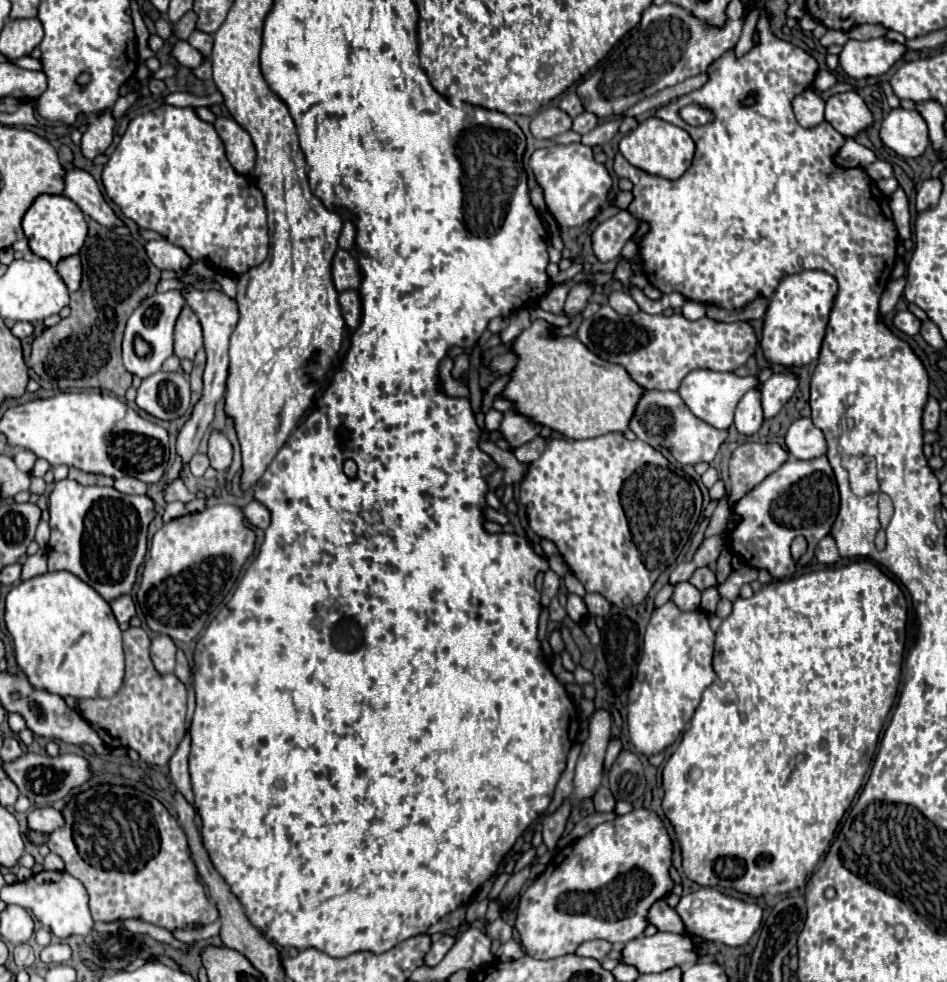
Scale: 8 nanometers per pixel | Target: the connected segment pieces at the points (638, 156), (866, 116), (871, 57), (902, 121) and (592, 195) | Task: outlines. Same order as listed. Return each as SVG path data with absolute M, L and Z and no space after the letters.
M650 117L646 121L642 121L634 131L624 135L620 139L618 149L630 165L634 165L650 175L658 175L664 179L678 179L692 163L694 141L690 139L690 135L684 129L680 129L668 121L662 121L658 117Z
M854 91L834 95L834 101L826 101L826 121L842 133L844 137L854 139L860 131L872 127L872 113Z
M886 37L868 41L848 41L840 53L840 65L852 79L868 79L884 75L902 55L906 47Z
M892 109L880 127L880 139L902 157L918 157L930 145L928 127L918 111Z
M582 143L570 145L552 145L544 149L536 149L528 161L530 171L536 177L544 193L544 201L554 219L564 227L580 227L582 223L596 217L600 205L606 201L606 195L612 187L610 173L602 163L596 163L592 157L592 149Z

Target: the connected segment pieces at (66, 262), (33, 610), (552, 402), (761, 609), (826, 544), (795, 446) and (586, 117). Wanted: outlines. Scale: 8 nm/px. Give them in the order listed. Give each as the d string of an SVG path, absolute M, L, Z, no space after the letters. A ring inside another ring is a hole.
M72 255L72 257L62 259L62 261L56 265L56 271L58 271L58 275L62 277L62 281L66 283L68 291L76 291L76 289L80 287L82 267L80 267L80 257L78 257L78 255Z
M68 571L46 573L16 585L6 597L6 627L14 641L20 671L38 689L74 699L112 697L124 683L124 651L122 631L110 605L82 579Z
M536 319L514 339L512 353L516 355L516 367L510 371L510 381L500 397L512 401L512 409L528 417L532 423L554 429L570 439L590 439L612 431L624 433L644 389L630 379L624 367L596 357L576 337L554 337L554 333L550 331L552 329L540 333L540 319Z
M854 561L850 565L840 565L840 567L830 567L830 569L820 569L820 571L812 571L812 573L806 573L806 575L800 575L796 579L782 579L782 581L772 581L770 585L764 585L758 593L754 593L750 599L742 599L738 597L732 605L732 613L722 621L720 629L716 631L716 643L714 643L714 657L712 657L712 669L716 673L716 679L714 683L702 693L702 701L690 721L690 727L684 731L680 743L678 743L678 749L672 753L672 757L664 763L664 771L662 771L662 787L664 787L664 799L662 799L662 811L664 815L668 817L670 825L674 827L676 831L676 837L678 837L678 843L682 847L682 869L686 873L686 877L690 881L696 881L700 885L706 885L706 887L722 887L722 889L734 889L738 893L744 893L748 897L762 897L766 893L772 893L772 895L778 895L778 893L788 893L792 889L798 889L798 887L804 887L808 877L812 875L818 859L828 851L832 839L834 839L834 831L840 823L840 819L844 817L846 809L850 807L852 799L856 797L858 789L862 787L862 779L872 763L872 757L874 757L874 751L876 751L876 745L878 745L878 735L882 731L882 725L888 717L888 714L894 706L899 686L900 686L900 667L902 667L902 653L904 653L904 629L906 629L906 599L904 599L904 593L902 589L890 581L878 567L870 565L868 561Z
M826 535L818 543L818 547L816 547L816 559L820 563L824 563L824 565L834 565L834 563L840 561L840 555L838 555L838 549L836 549L836 541L830 535Z
M798 419L786 433L786 447L796 459L816 459L826 455L826 441L812 419Z
M580 113L580 115L574 117L574 121L572 121L572 131L584 135L584 133L592 131L596 125L598 125L598 117L596 117L596 115L592 115L592 113Z

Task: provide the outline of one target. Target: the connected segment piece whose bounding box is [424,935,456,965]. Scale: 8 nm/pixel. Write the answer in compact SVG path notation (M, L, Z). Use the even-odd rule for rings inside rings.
M442 935L434 945L432 945L432 949L428 951L428 955L426 955L426 965L436 965L436 963L440 963L440 959L448 953L448 949L452 947L456 943L456 937L454 935Z

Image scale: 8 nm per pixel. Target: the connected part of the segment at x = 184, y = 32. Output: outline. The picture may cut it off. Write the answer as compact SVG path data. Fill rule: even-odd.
M188 11L188 15L184 15L176 25L174 25L174 35L176 39L188 39L190 33L194 31L194 23L196 23L196 13Z

